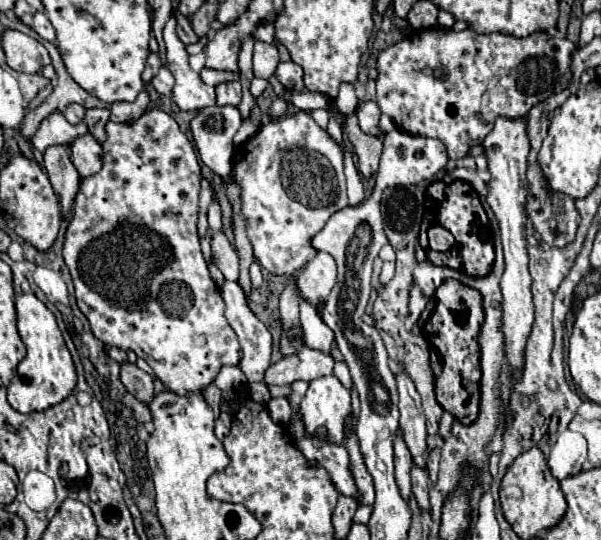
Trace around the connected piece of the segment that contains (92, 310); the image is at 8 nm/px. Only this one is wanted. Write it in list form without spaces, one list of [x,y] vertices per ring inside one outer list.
[[[147,110],[139,120],[127,122],[127,124],[117,124],[117,122],[107,122],[107,140],[103,144],[103,168],[81,180],[79,194],[75,198],[73,206],[73,218],[67,226],[67,236],[65,236],[65,246],[63,246],[63,260],[71,272],[73,284],[75,284],[75,298],[79,310],[85,314],[85,318],[91,322],[91,330],[97,340],[103,344],[109,344],[111,348],[123,348],[123,350],[133,350],[139,358],[143,358],[155,372],[155,376],[163,382],[165,390],[187,396],[191,392],[203,394],[207,386],[217,378],[219,370],[225,364],[237,366],[241,362],[241,346],[237,340],[235,330],[229,326],[225,318],[225,302],[221,298],[219,288],[215,286],[213,278],[209,276],[209,268],[203,260],[201,248],[199,248],[199,236],[197,236],[197,216],[199,216],[199,192],[201,192],[201,166],[197,162],[195,150],[187,136],[179,130],[177,122],[163,110]]]

